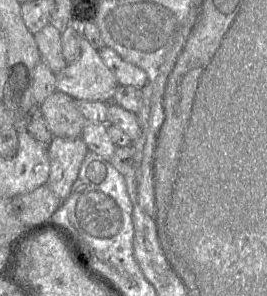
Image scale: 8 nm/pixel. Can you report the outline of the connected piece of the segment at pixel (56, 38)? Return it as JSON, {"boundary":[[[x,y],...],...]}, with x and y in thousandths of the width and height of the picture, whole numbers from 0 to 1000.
{"boundary":[[[191,78],[127,115],[154,203],[199,247],[236,236],[255,216],[232,179],[228,108]]]}

